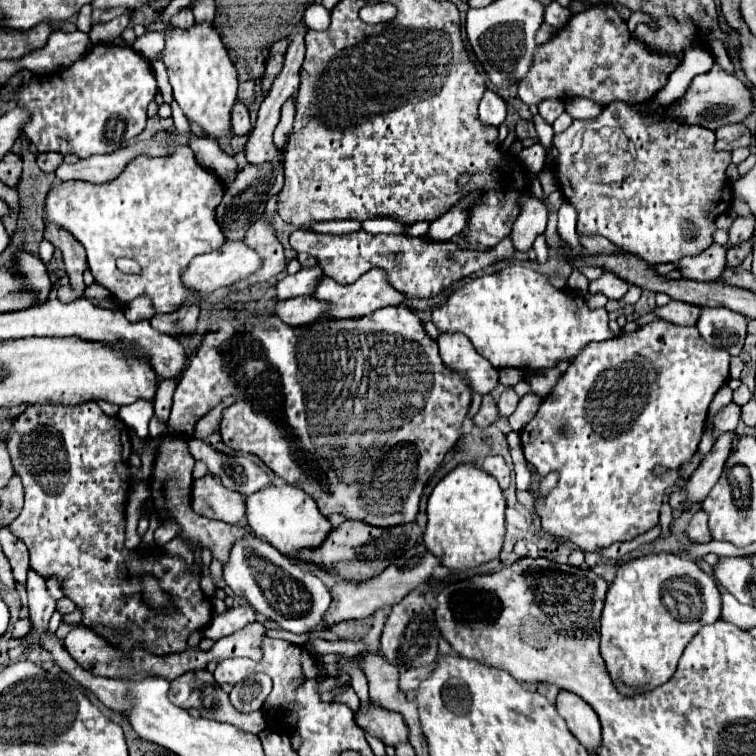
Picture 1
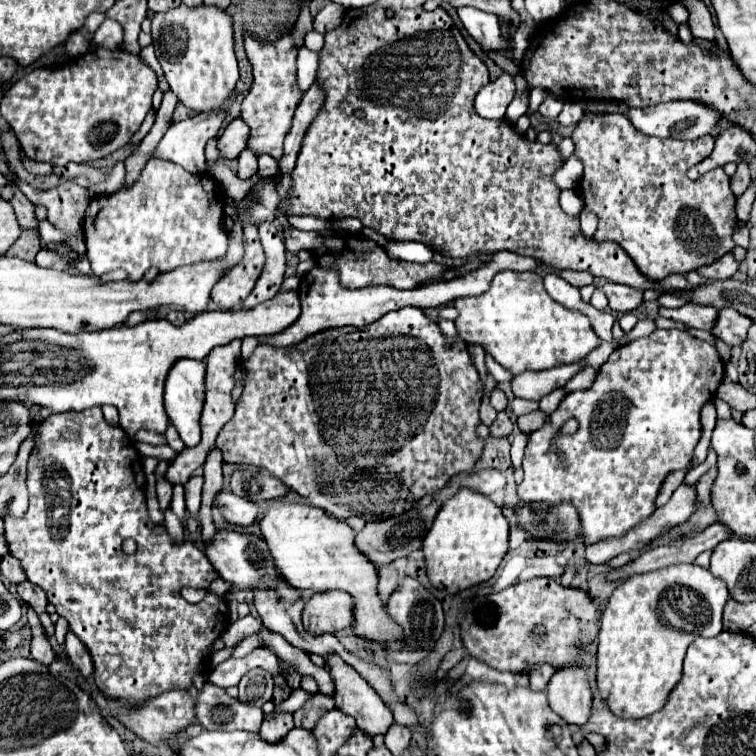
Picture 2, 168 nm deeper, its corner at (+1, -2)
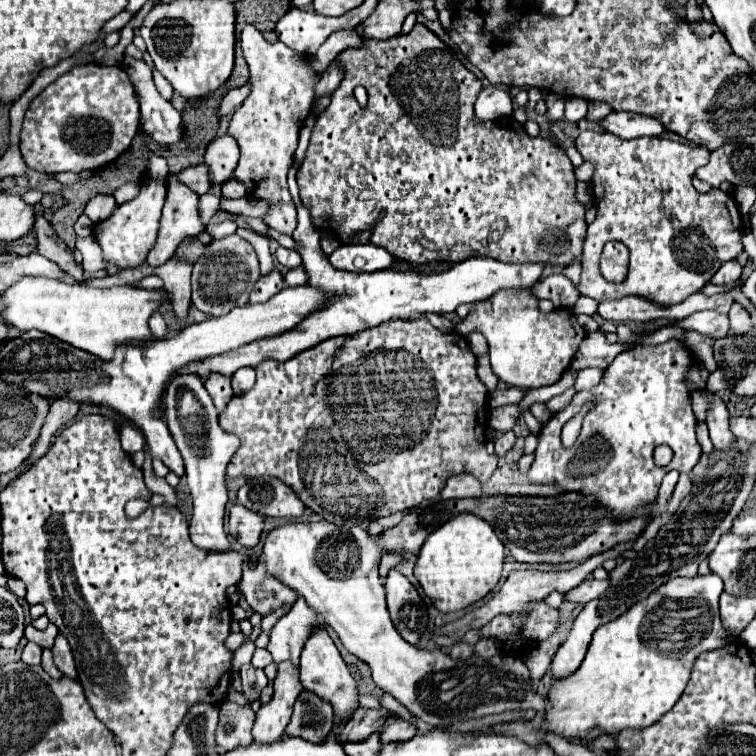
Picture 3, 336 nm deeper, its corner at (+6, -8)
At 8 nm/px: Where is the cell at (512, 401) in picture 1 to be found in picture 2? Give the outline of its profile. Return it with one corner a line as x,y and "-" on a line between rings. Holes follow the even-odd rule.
515,397
513,401
509,401
509,407
511,407
511,411
519,417
519,415
525,415
525,413
531,413
531,411
539,409
539,403
535,403
535,401
525,401
525,399

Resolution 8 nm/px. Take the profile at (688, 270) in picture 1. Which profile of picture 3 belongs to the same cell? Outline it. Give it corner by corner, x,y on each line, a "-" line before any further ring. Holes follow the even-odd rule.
726,261
726,263
716,271
716,275
712,277
712,283
714,283
714,285
724,285
724,283
738,281
740,277
742,277
742,267
740,267
736,261

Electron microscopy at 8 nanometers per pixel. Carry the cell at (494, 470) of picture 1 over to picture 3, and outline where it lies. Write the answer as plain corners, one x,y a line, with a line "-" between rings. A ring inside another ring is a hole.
454,475
448,479
446,487
442,489
440,497
442,499
460,499
460,497
480,497
482,495
482,485
476,481
472,475

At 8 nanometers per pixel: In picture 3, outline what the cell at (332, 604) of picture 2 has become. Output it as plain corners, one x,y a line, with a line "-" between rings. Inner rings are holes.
300,597
288,615
284,615
270,631
267,650
272,653
274,663
292,661
299,666
302,647
312,633
318,613
312,611
306,601

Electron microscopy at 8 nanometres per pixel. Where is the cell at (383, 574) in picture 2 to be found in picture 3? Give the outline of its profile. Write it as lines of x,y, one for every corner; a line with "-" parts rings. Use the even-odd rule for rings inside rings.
384,551
382,553
382,561
380,561
380,575
386,577
388,571
392,567
396,567
400,563
400,555
392,555
392,551

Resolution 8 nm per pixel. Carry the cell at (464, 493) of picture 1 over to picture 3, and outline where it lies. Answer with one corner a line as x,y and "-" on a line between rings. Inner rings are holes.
456,515
436,529
418,553
414,575
432,605
442,613
454,613
484,599
498,583
504,565
504,545
494,529
476,515

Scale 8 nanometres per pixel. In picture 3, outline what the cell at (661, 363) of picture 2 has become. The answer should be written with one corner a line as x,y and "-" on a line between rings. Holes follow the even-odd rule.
666,341
654,347
634,347
632,351
624,351
618,355
614,363
610,363
604,371
602,381
590,391
578,391
572,403
558,411
540,431
540,441
536,449
536,459
528,471
528,477
534,483
542,485
560,485
566,491
578,491
584,495
594,495
610,513
614,515
632,515
646,503
654,503
662,477
668,471
690,473
698,463
702,451
696,441
696,417
690,407
690,393
686,389
686,375
692,365
692,355
678,341
-
592,397
598,399
598,405
586,413
582,431
572,447
562,447
560,431
562,425
580,413
584,401
-
658,445
668,445
674,451
674,459
666,467
658,467
654,463
654,449

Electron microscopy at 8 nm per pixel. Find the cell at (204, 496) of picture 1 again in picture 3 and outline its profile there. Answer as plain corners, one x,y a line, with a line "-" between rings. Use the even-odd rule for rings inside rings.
232,505
230,509
230,535
236,537
236,541
244,547
256,547
260,541
260,535
264,531
264,517
242,507

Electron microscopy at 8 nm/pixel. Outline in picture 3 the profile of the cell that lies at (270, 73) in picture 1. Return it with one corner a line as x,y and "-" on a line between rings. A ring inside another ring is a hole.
248,25
242,31
240,43
242,43
244,59
250,67
252,91
250,91
248,99
234,111
230,127
228,127
228,133
236,139
236,143
240,147
240,161
238,161
238,167
232,175
232,179
244,183
246,191
248,191
248,183
254,183
252,197
270,203
270,209
264,215
264,223
284,235
292,235
292,231
296,229
296,207
292,203
292,197
290,197
288,185
286,185
286,173
294,163
294,151
298,147
298,133
300,133
302,121
308,117
308,111
312,109
312,87
316,85
316,79
320,79
320,75
312,69
308,59
296,55
296,51
292,51
290,47
286,47
280,41
276,41
274,45
268,43
266,39
262,39
262,33
256,31
256,27
252,27
252,25

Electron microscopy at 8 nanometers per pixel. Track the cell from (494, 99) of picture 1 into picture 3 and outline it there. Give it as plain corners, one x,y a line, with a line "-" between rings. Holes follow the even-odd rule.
496,85
496,87
486,87
480,91
474,109
476,109
478,119
492,121
498,117
512,115
514,105
512,105
512,97
510,97
508,89

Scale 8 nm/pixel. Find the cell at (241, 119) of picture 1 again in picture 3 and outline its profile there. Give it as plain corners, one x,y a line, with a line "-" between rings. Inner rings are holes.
230,135
216,137
206,149
204,163
208,167
208,177
210,177
212,185
226,183
238,165
236,139
232,139

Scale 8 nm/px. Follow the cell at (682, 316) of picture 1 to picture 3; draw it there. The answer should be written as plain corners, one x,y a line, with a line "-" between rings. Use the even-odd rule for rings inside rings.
698,311
698,313
692,313
686,319
680,319
676,325
690,329
690,331
698,331
702,335
710,335
714,339
726,337
728,327
730,327
728,315
720,313
720,311

